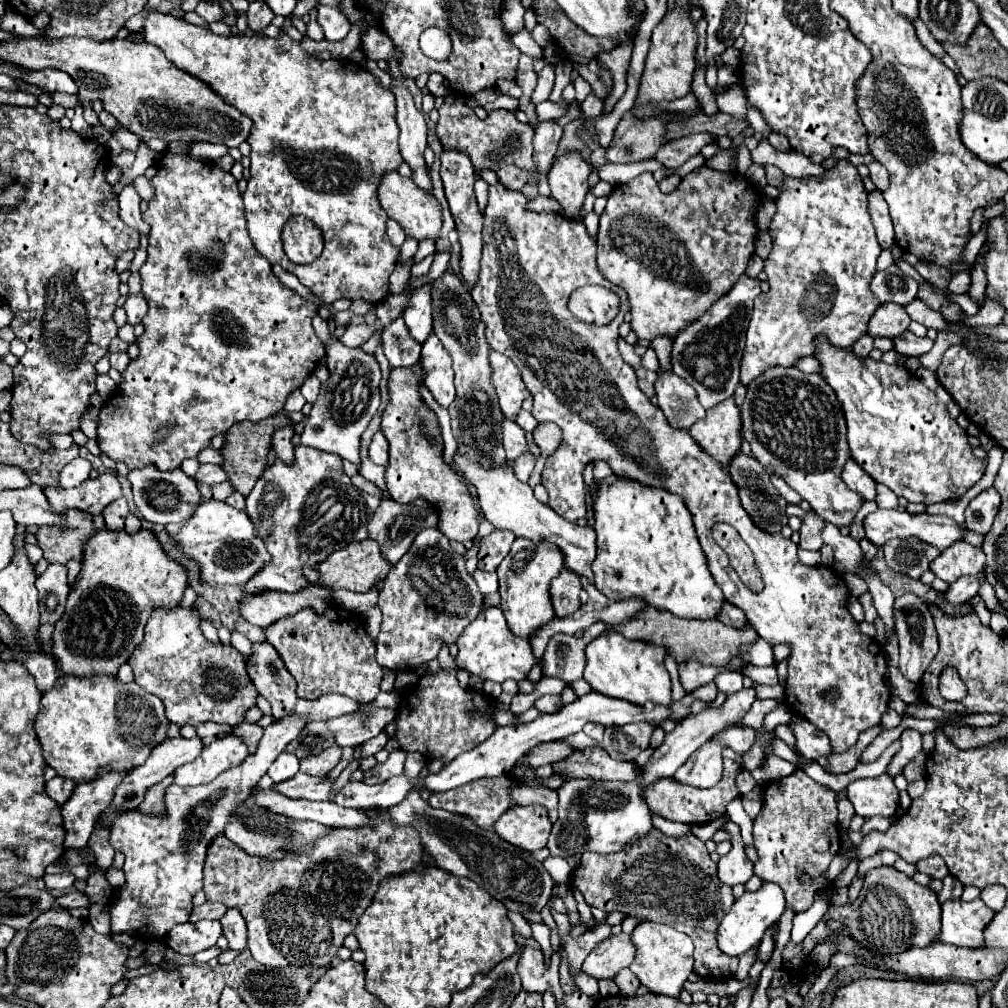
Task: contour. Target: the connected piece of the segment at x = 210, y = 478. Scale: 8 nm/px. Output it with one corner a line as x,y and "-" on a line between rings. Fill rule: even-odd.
201,464
193,478
195,478
195,482
203,482
203,484
209,484
209,486
215,486
219,482
225,482
227,474
219,464

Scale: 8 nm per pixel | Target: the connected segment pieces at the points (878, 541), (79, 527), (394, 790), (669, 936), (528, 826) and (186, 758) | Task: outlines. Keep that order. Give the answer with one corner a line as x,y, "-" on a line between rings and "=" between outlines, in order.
875,510
873,514
869,514
863,522
867,540
871,540
875,546
883,546
887,540
891,538
907,538
907,536
917,536
923,542
931,542
935,548
945,550
947,546
951,546
953,542
963,538
963,532
967,530
961,524
955,524
955,520
947,518
947,516
931,516
931,514
909,514
909,512
899,512
899,510
=
67,510
67,530
55,530
55,526
43,526
37,530
43,556
55,564
67,564
69,560
83,562
85,540
95,532
93,514
85,510
=
405,774
401,776
391,776
387,782
383,784
365,784
365,782
349,782
347,786
343,786
333,802
343,806
343,808
389,808
399,804
409,788
421,788
421,782
409,782
=
641,922
633,934
631,942
635,942
635,960
631,962
629,970
641,980
655,994
665,994
679,998
683,984
687,982
689,974
693,972
693,942
687,934
677,932
671,926
655,924
655,922
=
531,804
531,806
511,806
505,814
495,822
495,832
501,838
519,846
527,852
535,852
547,844
551,834
551,820
545,806
=
195,736
195,738
167,738
167,742
161,742
159,746
155,746
155,750
151,750
151,756
147,758
147,762
143,764
143,766
137,766
135,770
131,770
131,774
127,774
127,778
123,780
123,784
115,790
115,798
113,798
113,802
111,802
111,806
117,806
117,808
125,808
125,810
131,810
131,808
137,808
141,802
143,802
143,796
145,796
145,792
153,786
153,784
157,784
157,782
161,782
165,776
169,776
169,774
173,774
173,770
175,768
179,768
179,766
183,766
185,762
191,762
191,760
195,760
195,758
199,758
199,754
201,754
201,750
203,750
203,740
199,738
199,736

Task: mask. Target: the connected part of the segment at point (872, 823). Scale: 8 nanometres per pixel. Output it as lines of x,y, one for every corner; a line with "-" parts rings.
873,816
870,819
866,820
861,828
861,832
863,835
868,834
873,830
879,830
880,832
885,832
891,826
892,822
896,819
893,818
885,818
882,816

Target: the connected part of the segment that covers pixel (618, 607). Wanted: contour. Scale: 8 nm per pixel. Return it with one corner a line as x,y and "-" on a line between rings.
581,576
580,579
583,588
588,593
589,602
587,602
587,604
583,604
575,614
571,614
571,616
567,616
567,618
553,618
547,626
539,628
539,630
535,632
535,636
531,638
533,654
535,654
535,658
537,658
537,662
535,662
535,666
537,666
537,668
541,668
541,666
543,666
543,664
539,664
539,662
543,662
543,650
545,650
545,646
547,646
547,642
549,642
549,638
551,638
551,636
555,636
555,634
559,634
559,632
575,634
577,630
585,630
585,628
589,628
589,626
591,626
591,624
595,624
595,622
603,622
605,626
617,626
619,622
627,622
627,620
635,618
637,614
641,614
645,608
649,608
649,604
647,604
643,598
609,600
609,598
607,598
603,592
599,592
599,590
597,590
597,588
587,580
587,578

